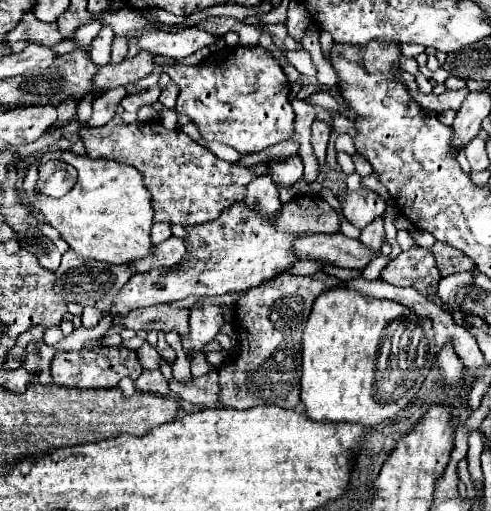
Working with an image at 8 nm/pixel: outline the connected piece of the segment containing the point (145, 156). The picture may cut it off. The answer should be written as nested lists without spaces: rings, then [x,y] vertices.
[[[118,115],[96,129],[84,127],[80,131],[80,137],[86,145],[88,155],[92,157],[112,157],[116,161],[126,161],[128,165],[136,167],[142,177],[144,177],[144,185],[152,195],[152,209],[154,209],[154,221],[156,223],[186,223],[186,225],[196,225],[196,223],[206,223],[212,221],[220,215],[222,209],[226,209],[228,205],[232,205],[232,201],[240,201],[244,199],[244,185],[248,185],[248,181],[252,181],[252,177],[256,177],[256,173],[266,173],[266,167],[262,163],[252,165],[252,167],[240,167],[236,163],[230,161],[222,161],[218,159],[214,153],[210,153],[204,145],[198,145],[196,141],[192,141],[184,131],[174,129],[168,131],[160,121],[146,121],[146,123],[130,123],[126,125]]]

